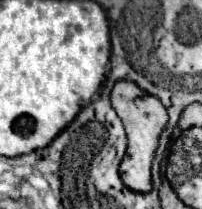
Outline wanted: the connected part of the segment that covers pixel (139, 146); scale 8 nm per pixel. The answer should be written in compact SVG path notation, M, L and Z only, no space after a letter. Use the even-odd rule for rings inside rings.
M118 81L112 89L110 101L112 101L112 107L116 109L118 117L122 119L126 135L128 135L128 149L126 149L126 155L120 163L122 183L126 187L130 187L132 191L146 193L146 191L152 189L150 167L152 167L154 151L158 147L158 137L160 137L160 133L162 133L162 129L166 127L166 121L168 121L168 113L164 109L164 105L160 103L160 99L142 91L134 81Z

